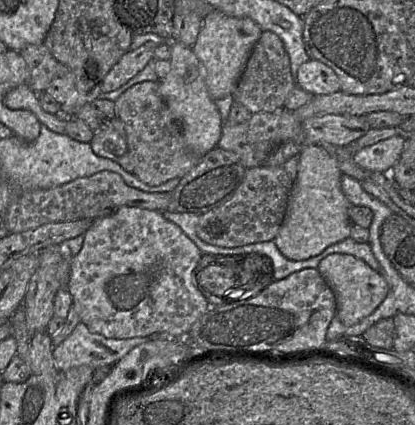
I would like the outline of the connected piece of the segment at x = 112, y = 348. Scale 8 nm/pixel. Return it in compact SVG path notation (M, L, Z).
M80 322L64 341L53 347L52 355L60 372L83 365L96 369L104 365L112 366L134 347L150 339L152 338L107 338L90 331L87 325Z

